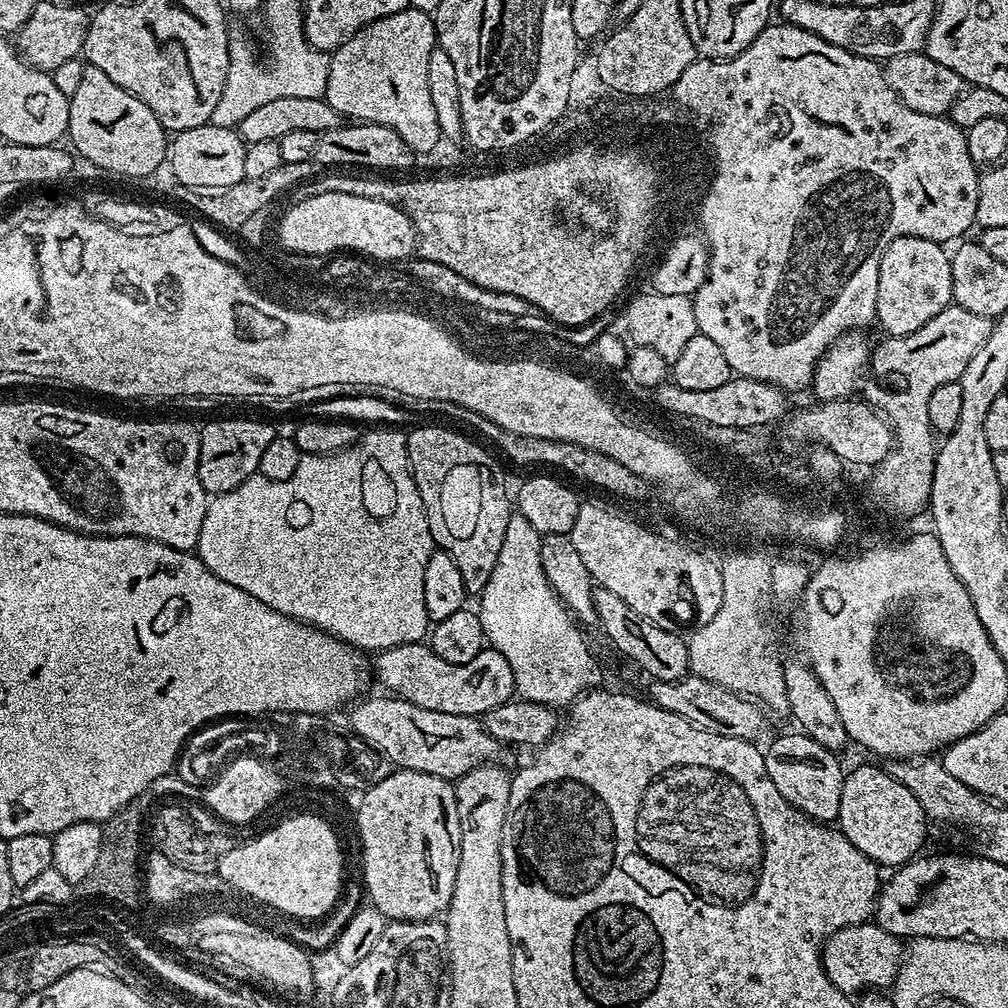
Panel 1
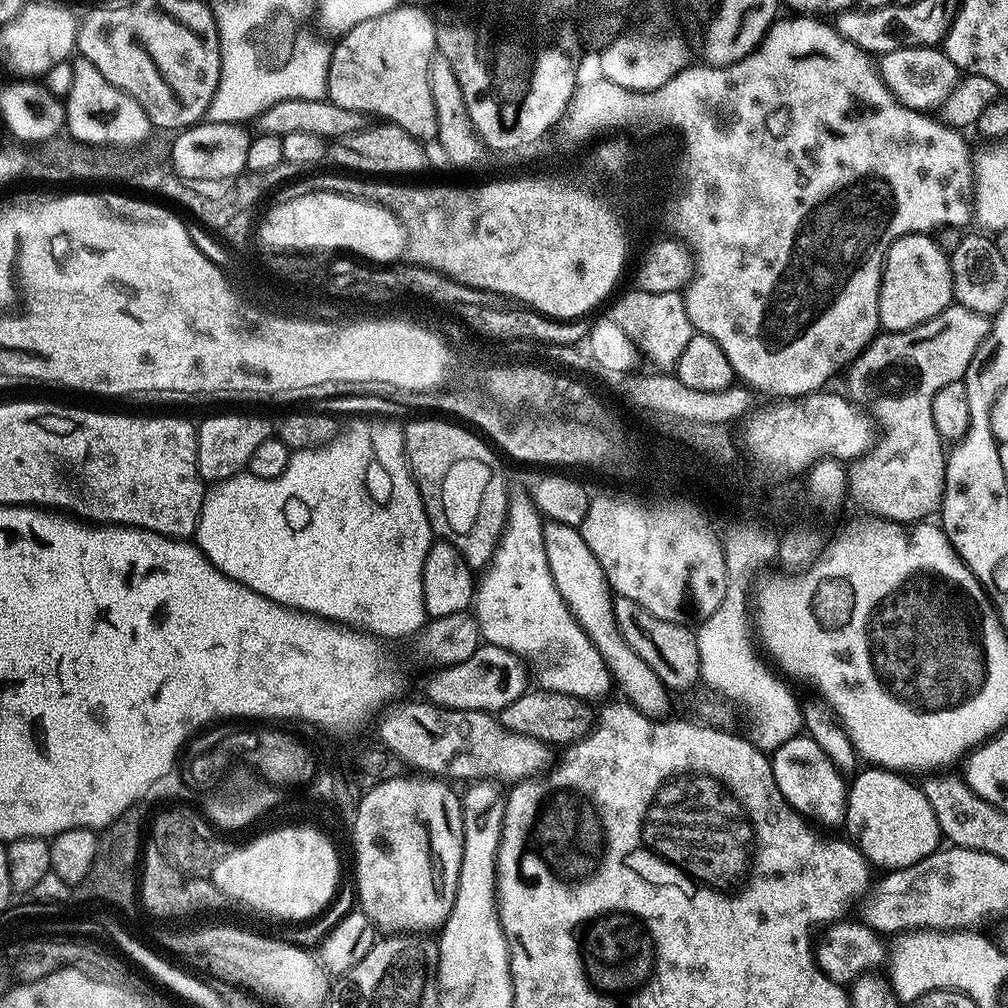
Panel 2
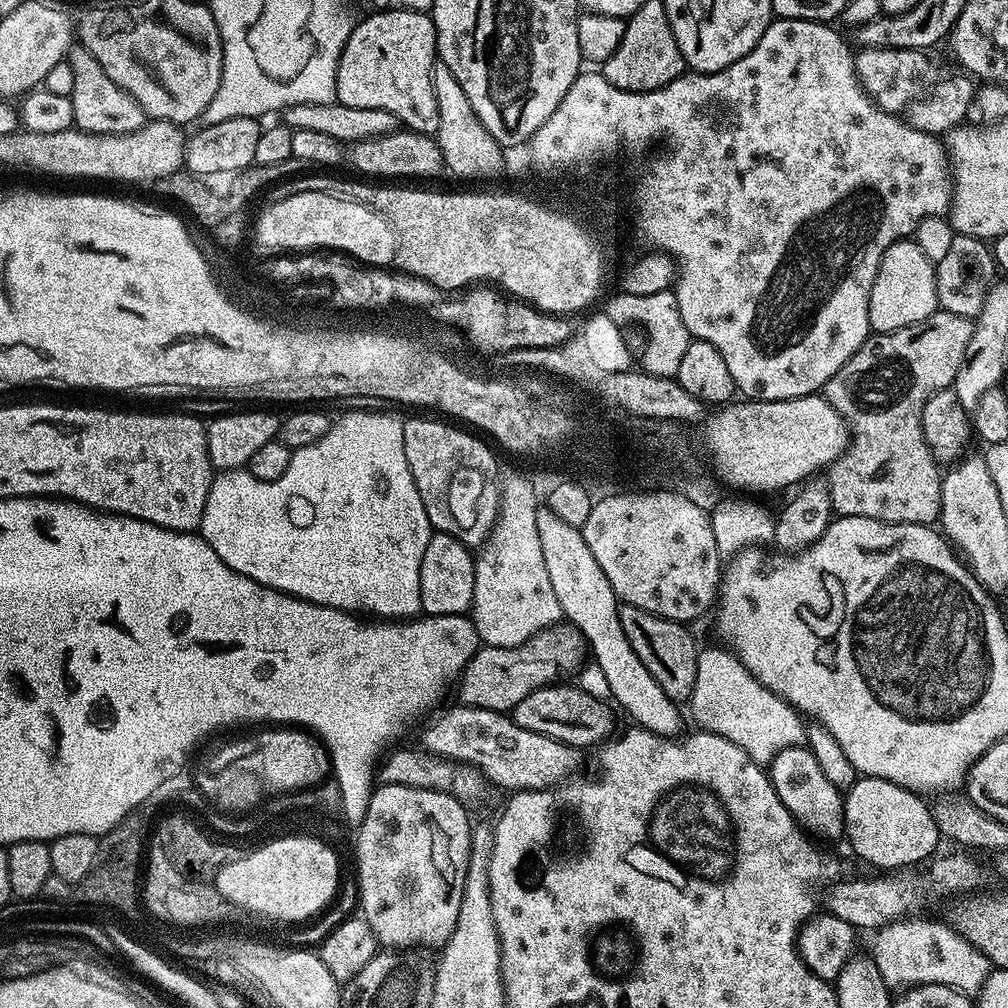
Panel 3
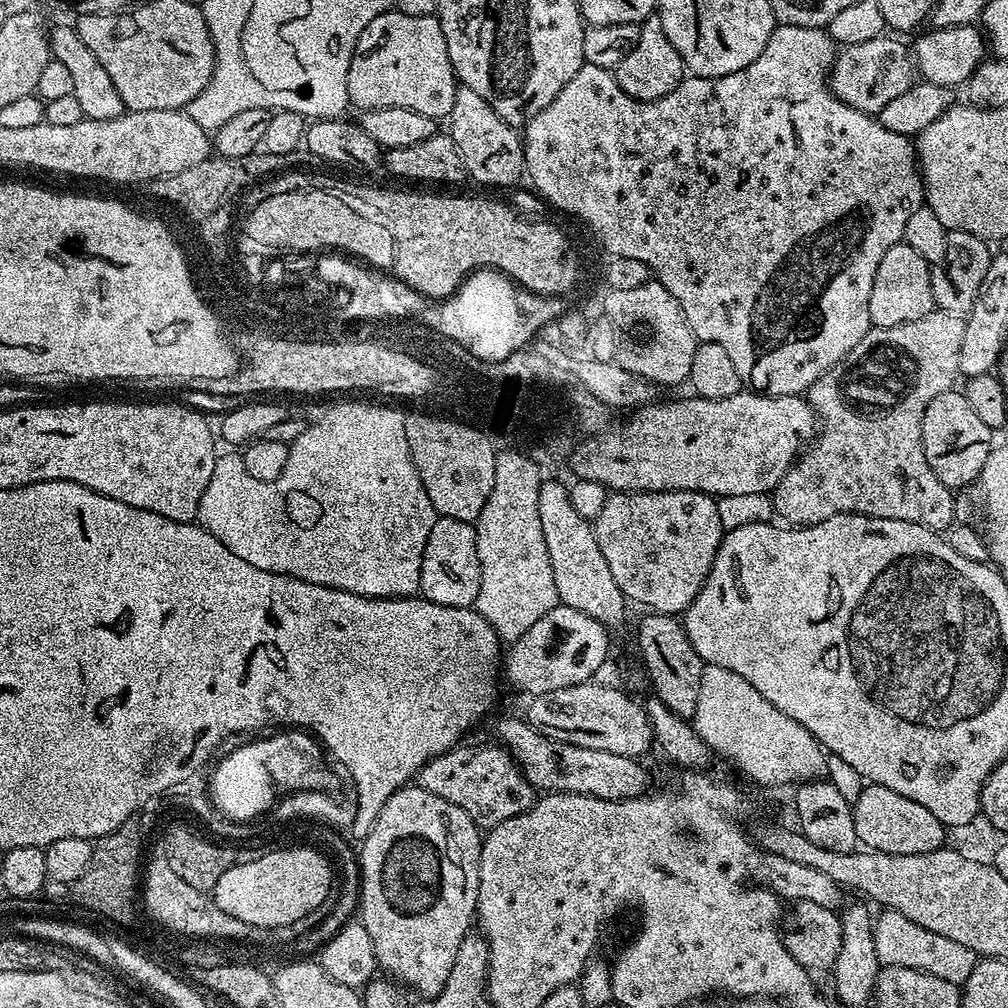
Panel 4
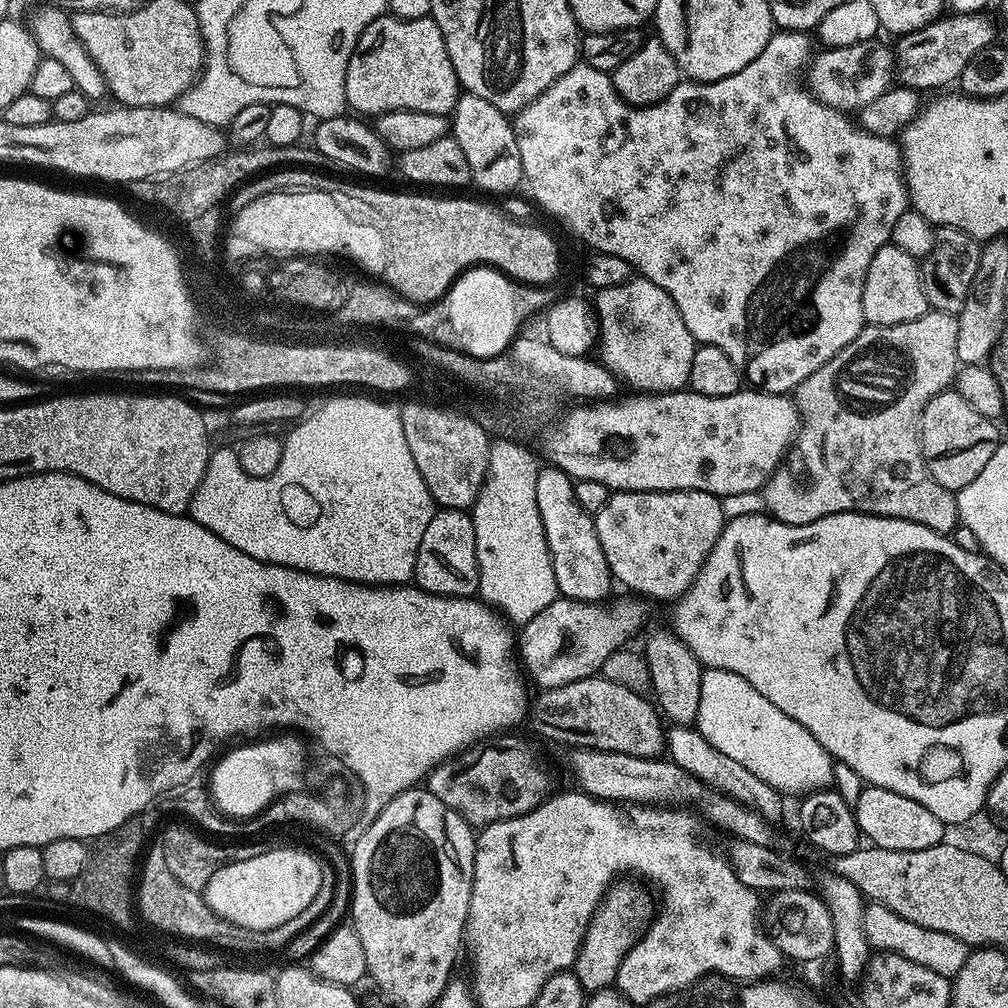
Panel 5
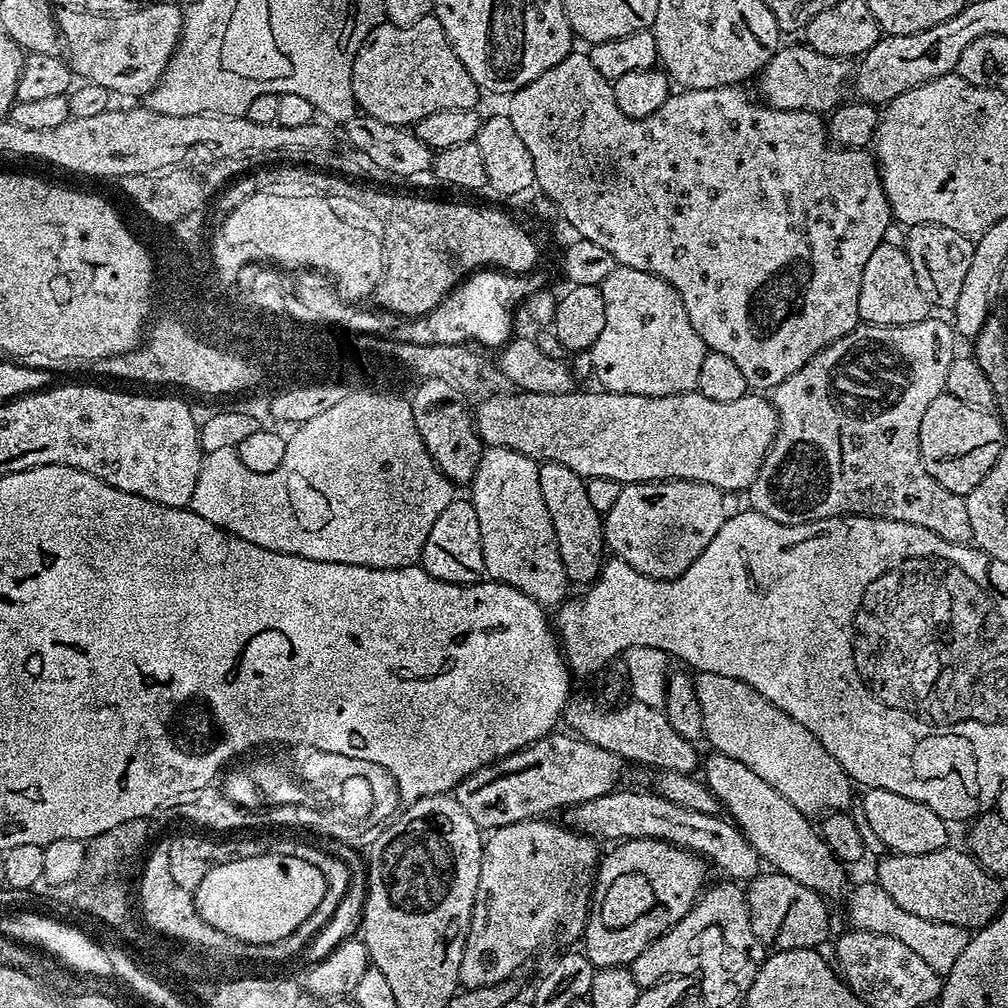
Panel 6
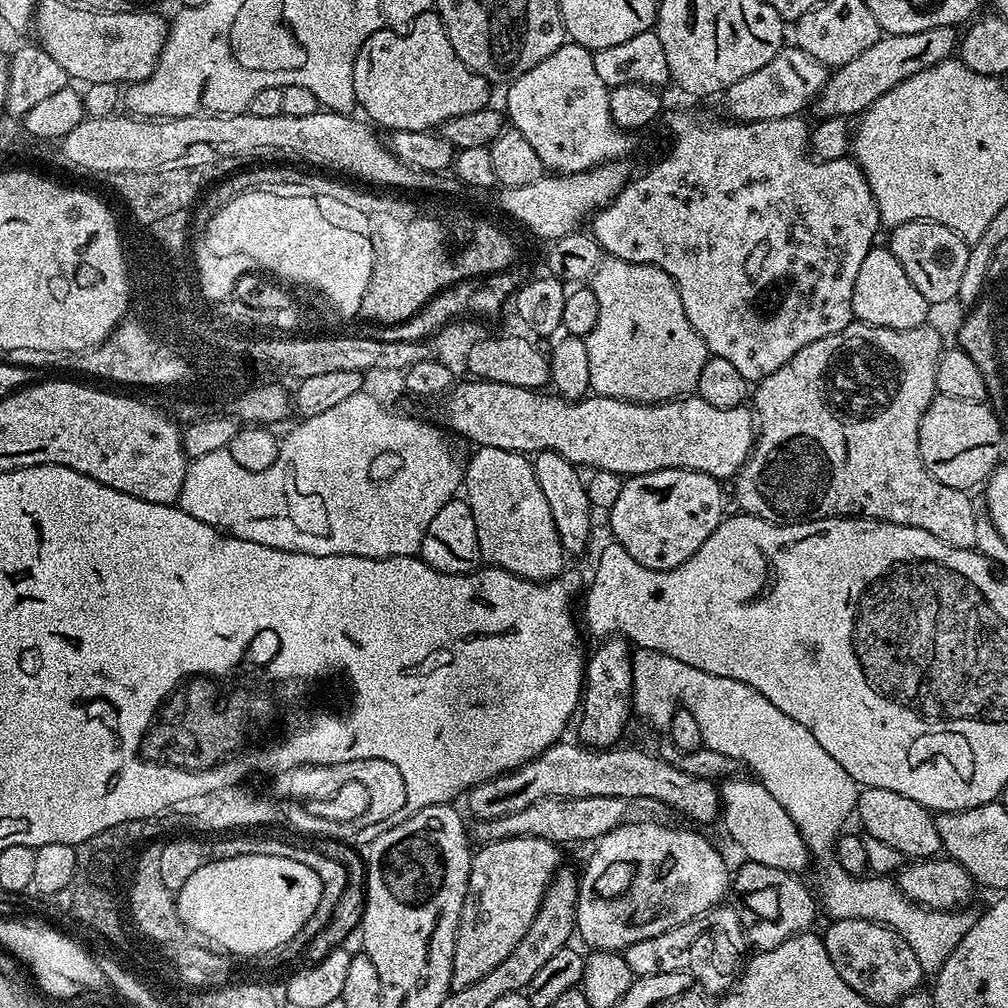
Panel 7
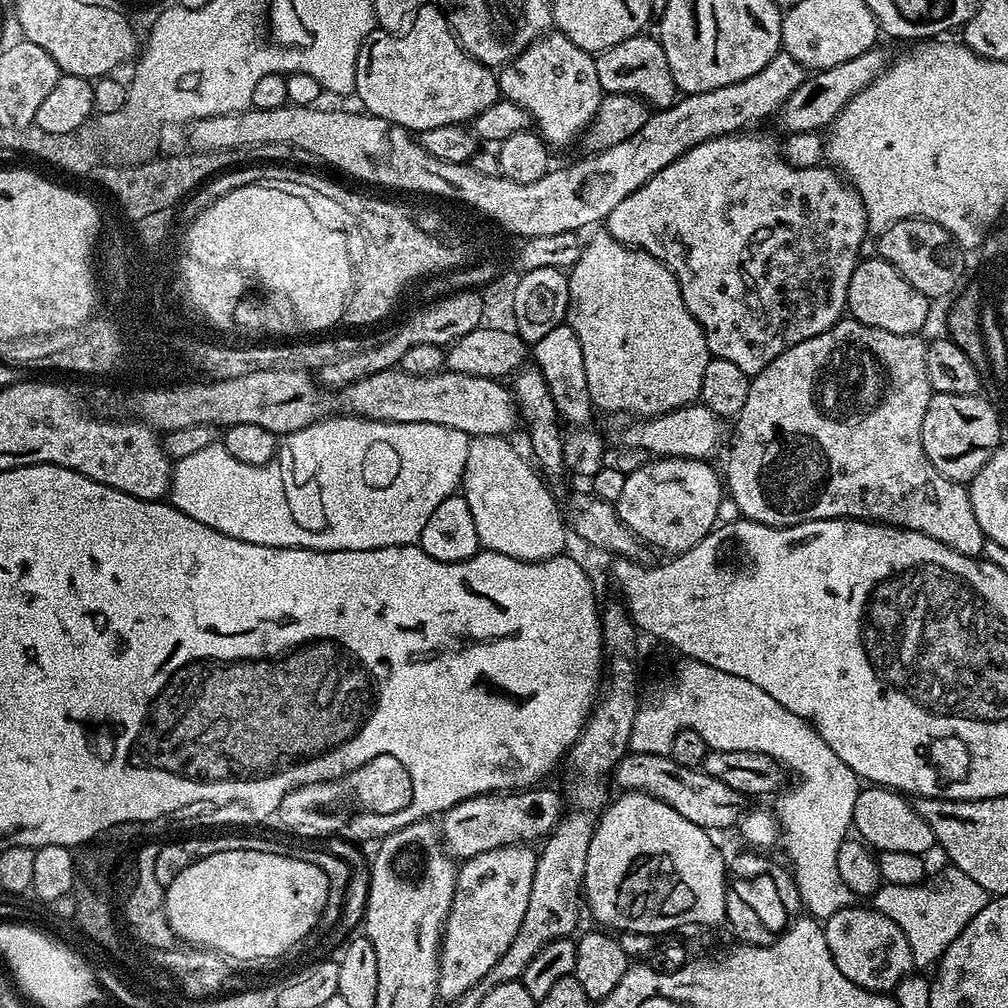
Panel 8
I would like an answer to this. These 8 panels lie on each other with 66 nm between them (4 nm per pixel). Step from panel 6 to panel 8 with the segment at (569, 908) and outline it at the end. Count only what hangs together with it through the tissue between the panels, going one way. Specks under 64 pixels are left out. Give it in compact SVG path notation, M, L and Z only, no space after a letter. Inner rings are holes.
M515 844L509 848L486 850L486 854L471 856L463 861L456 870L456 889L452 898L452 905L444 923L444 934L440 942L440 973L436 991L439 999L451 1002L465 994L475 986L483 976L494 967L502 954L514 941L518 928L522 925L526 915L526 906L529 905L531 883L537 861L537 853L528 846Z

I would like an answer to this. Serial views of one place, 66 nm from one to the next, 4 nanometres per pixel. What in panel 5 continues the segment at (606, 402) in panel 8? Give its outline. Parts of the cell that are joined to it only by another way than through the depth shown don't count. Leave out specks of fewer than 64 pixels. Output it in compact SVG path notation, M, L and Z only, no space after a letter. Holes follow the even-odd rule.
M630 278L625 284L618 286L610 286L609 288L599 289L595 293L594 307L599 317L599 339L598 339L598 359L621 385L629 384L629 389L635 390L640 394L651 394L654 392L679 392L689 387L688 379L692 373L694 366L694 354L698 347L696 340L690 334L690 330L686 330L686 322L682 322L682 314L678 310L678 306L674 302L674 298L670 298L670 294L666 290L662 290L662 286L654 286L654 282L643 278Z

